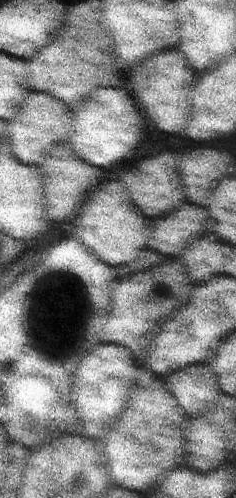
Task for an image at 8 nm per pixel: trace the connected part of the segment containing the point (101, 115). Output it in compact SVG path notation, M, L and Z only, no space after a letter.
M95 88L91 102L83 104L85 110L89 114L77 116L77 112L73 112L73 136L69 136L69 144L73 148L73 152L85 160L86 163L101 166L101 168L109 168L117 162L123 160L131 160L135 154L139 144L141 144L141 136L143 136L143 116L135 104L135 100L125 92L125 90L115 90L115 88Z

